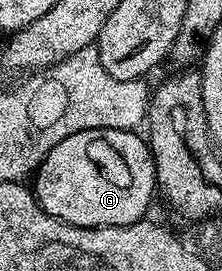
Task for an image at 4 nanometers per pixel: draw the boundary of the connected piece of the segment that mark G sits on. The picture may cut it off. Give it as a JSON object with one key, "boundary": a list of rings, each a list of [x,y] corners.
{"boundary":[[[86,129],[61,139],[33,174],[33,192],[40,207],[65,223],[86,229],[144,220],[157,182],[150,144],[139,135],[134,129]]]}

